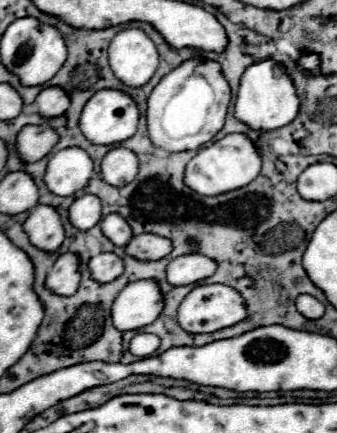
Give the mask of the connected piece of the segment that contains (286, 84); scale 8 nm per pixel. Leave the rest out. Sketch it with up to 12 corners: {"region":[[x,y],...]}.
{"region":[[259,59],[241,77],[235,117],[271,131],[301,99],[285,67]]}

